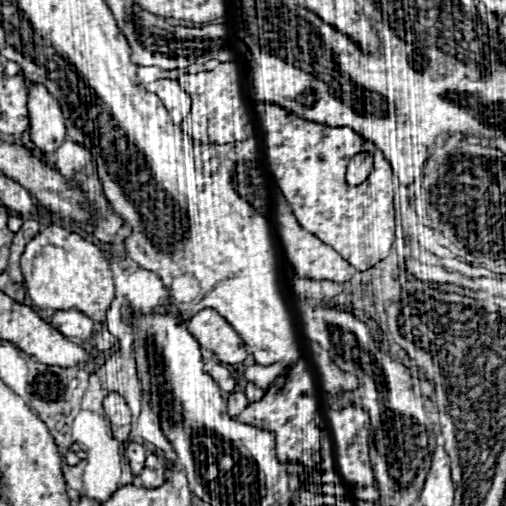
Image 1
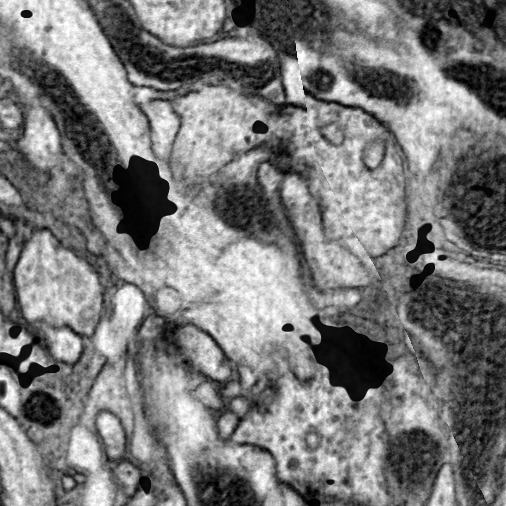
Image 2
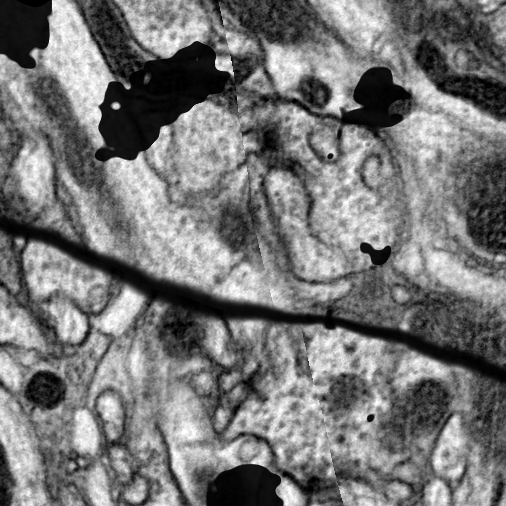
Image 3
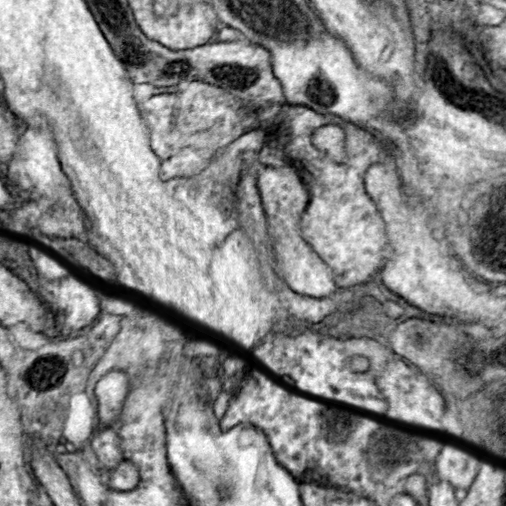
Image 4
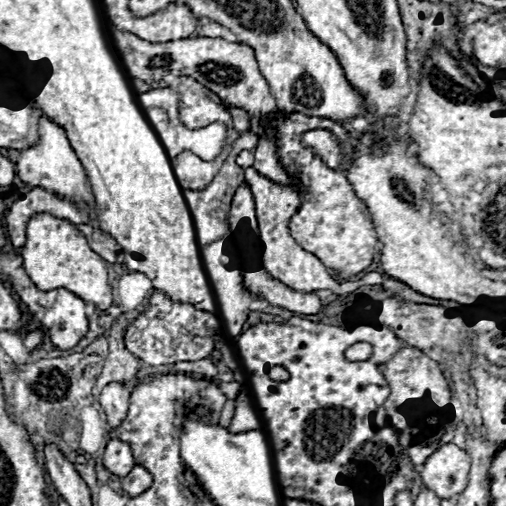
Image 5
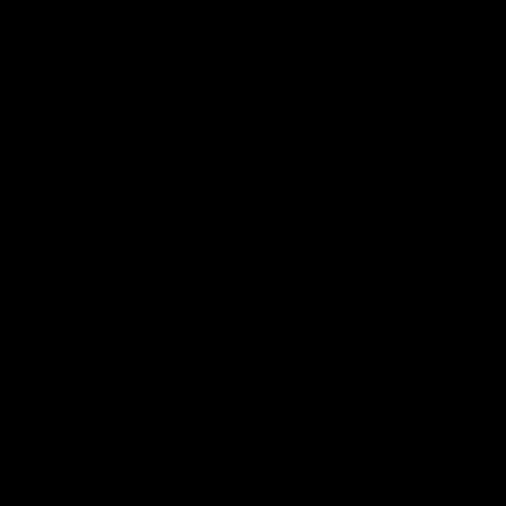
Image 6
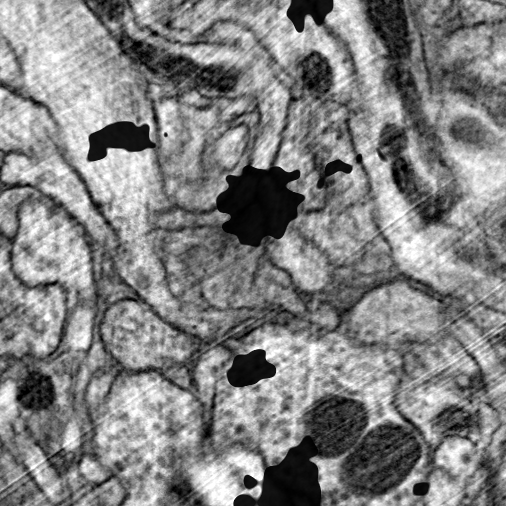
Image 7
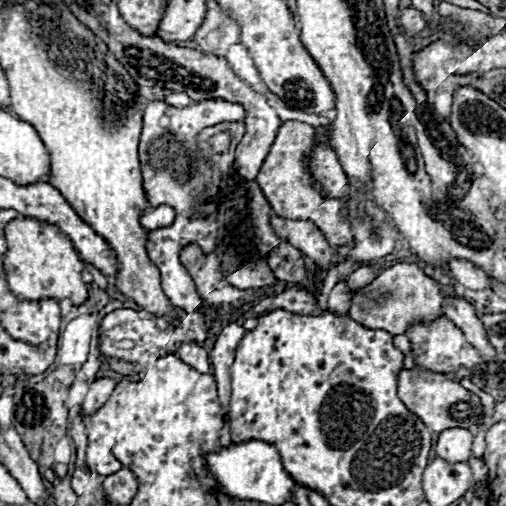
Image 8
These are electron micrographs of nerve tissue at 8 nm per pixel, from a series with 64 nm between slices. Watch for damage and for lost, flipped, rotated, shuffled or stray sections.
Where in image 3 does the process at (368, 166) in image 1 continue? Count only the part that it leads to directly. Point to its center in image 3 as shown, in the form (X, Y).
(373, 169)

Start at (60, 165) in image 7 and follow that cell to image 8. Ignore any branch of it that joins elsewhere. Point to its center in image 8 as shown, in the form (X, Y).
(39, 201)

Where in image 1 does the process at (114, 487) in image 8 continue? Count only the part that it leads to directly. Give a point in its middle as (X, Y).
(153, 475)

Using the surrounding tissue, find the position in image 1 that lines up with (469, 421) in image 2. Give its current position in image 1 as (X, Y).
(473, 427)

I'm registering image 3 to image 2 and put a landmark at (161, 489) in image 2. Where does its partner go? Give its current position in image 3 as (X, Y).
(156, 480)

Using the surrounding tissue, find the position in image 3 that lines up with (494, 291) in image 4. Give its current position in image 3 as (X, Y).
(495, 275)

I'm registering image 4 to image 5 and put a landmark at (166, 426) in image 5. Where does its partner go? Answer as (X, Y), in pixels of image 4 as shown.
(158, 421)

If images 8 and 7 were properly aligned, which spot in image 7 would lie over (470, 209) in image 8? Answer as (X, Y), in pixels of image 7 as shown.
(458, 225)

